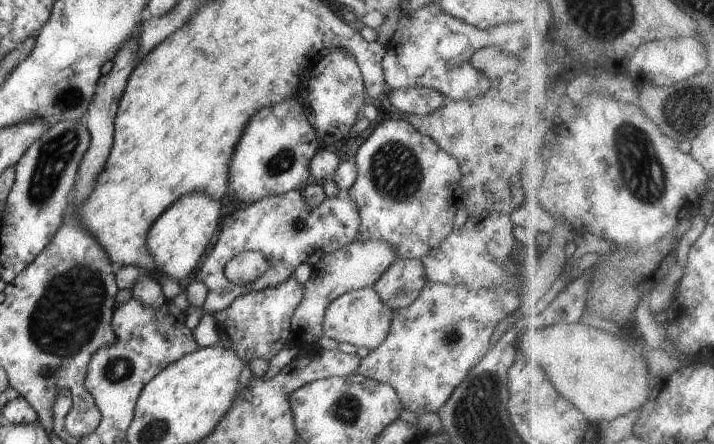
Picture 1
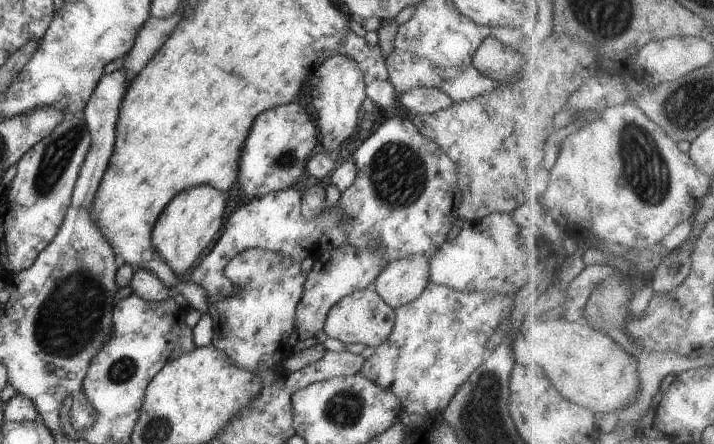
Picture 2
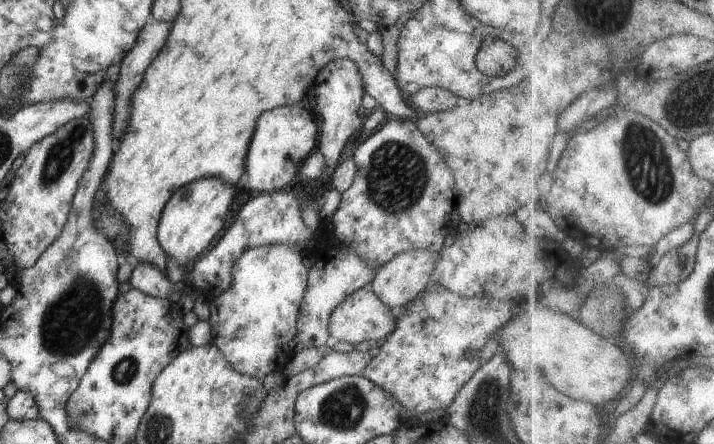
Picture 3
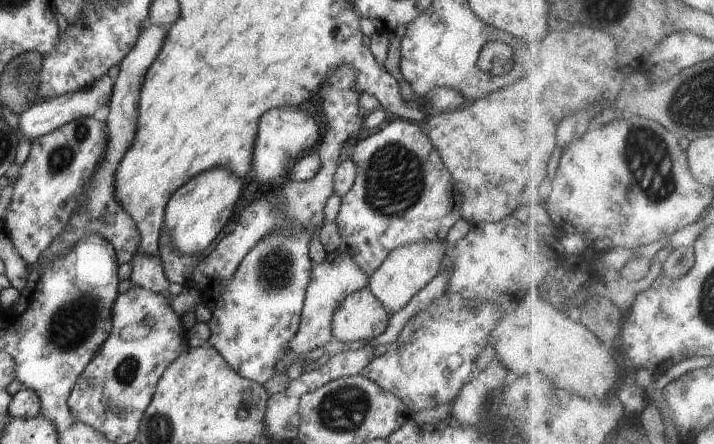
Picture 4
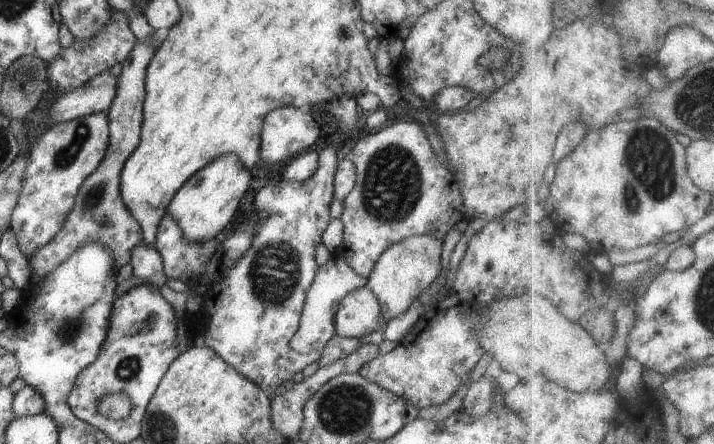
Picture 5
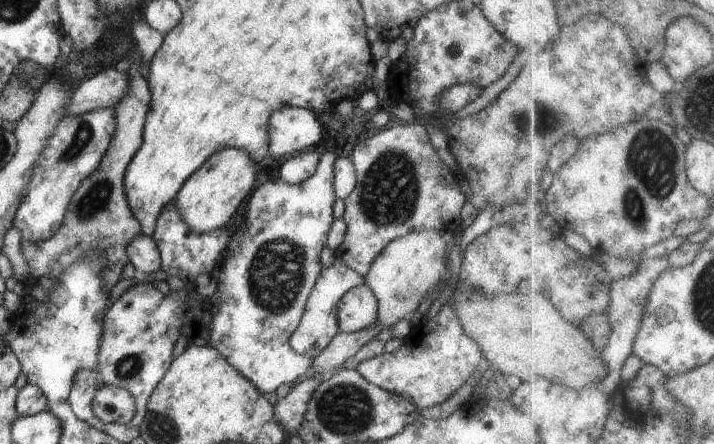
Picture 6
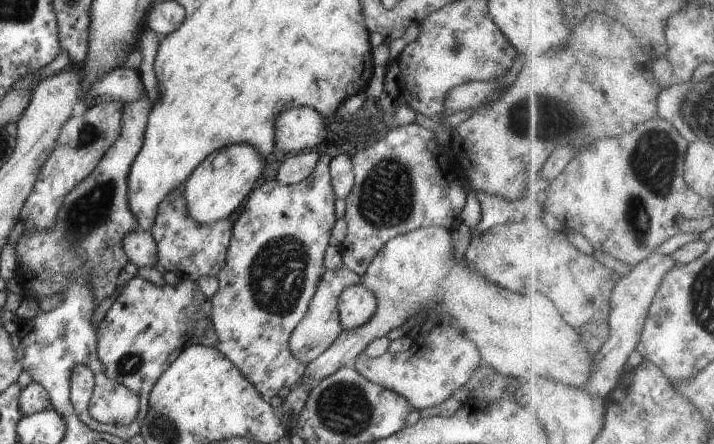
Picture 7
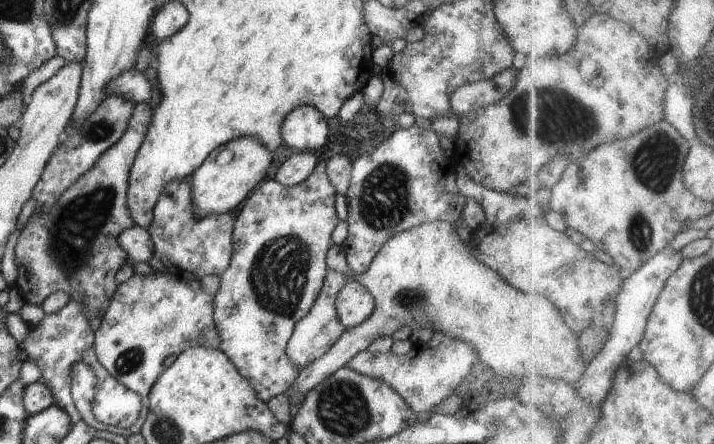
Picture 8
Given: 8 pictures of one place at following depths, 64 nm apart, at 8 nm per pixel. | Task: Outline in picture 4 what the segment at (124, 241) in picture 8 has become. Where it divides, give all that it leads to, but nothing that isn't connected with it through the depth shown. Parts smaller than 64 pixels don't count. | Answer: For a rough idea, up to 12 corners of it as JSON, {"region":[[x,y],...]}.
{"region":[[136,251],[134,285],[164,293],[171,283],[160,257]]}

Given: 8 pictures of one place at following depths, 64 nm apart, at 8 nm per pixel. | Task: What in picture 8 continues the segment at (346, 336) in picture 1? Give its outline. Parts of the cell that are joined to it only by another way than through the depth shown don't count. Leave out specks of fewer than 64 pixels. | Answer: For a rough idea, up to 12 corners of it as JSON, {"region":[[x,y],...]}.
{"region":[[348,280],[335,302],[338,318],[352,329],[372,314],[368,289]]}

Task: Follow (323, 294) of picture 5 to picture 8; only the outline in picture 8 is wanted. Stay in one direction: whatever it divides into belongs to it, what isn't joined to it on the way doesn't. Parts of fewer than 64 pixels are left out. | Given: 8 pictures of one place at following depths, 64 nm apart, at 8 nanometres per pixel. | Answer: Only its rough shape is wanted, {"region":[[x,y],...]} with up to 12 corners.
{"region":[[328,270],[310,312],[296,323],[285,351],[302,370],[346,330],[338,291],[351,278]]}

